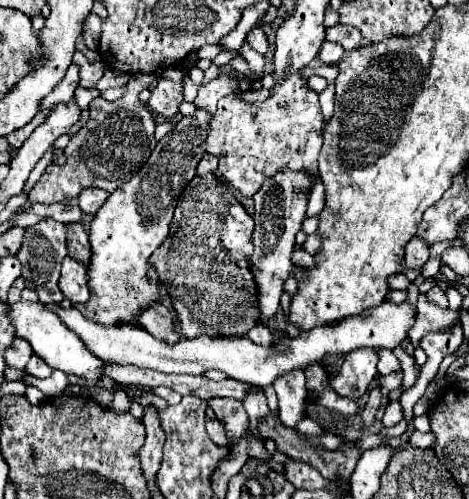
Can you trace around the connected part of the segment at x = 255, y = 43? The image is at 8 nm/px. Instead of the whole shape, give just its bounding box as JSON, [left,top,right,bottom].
[248,28,268,54]

